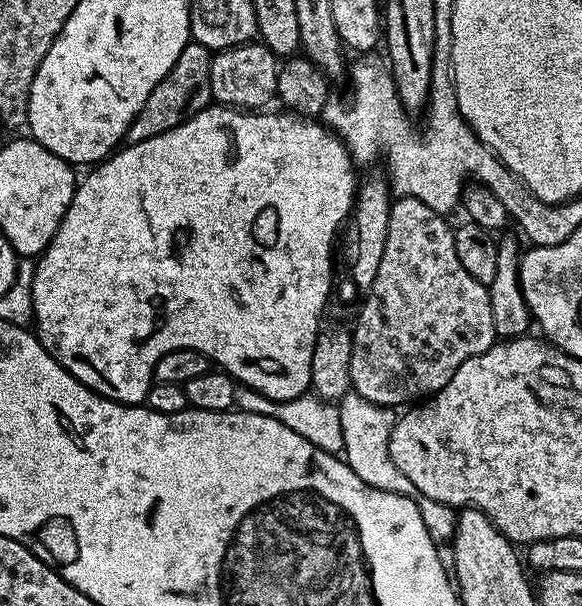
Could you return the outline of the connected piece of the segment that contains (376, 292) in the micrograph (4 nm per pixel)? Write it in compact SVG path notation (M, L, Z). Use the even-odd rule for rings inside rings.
M395 197L390 203L388 240L384 240L384 257L380 259L380 268L376 272L376 280L372 280L372 288L366 293L366 297L361 299L360 305L357 307L357 309L359 308L358 323L352 326L353 338L351 340L351 387L353 393L377 406L406 408L440 393L444 384L448 384L448 380L452 380L452 376L456 376L456 368L460 368L460 364L464 364L464 360L468 360L472 356L480 356L480 352L487 350L496 341L496 335L492 328L492 300L489 289L484 284L480 284L480 280L475 280L465 270L464 264L460 264L459 258L456 257L454 231L451 223L448 224L446 221L447 219L443 215L428 208L428 204L424 204L424 200Z

